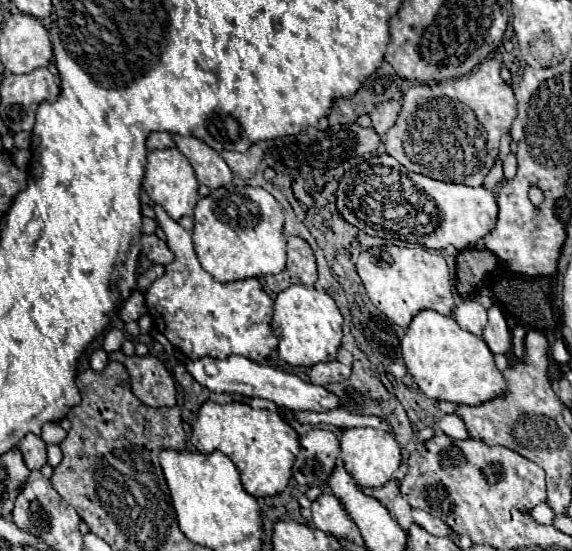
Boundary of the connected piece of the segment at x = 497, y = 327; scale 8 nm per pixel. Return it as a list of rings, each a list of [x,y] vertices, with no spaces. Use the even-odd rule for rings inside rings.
[[[497,306],[489,308],[489,324],[483,330],[483,340],[493,354],[507,354],[511,350],[511,334],[503,312]]]

